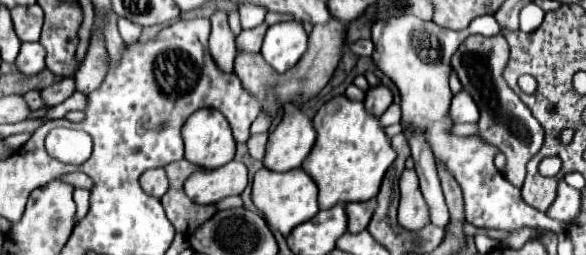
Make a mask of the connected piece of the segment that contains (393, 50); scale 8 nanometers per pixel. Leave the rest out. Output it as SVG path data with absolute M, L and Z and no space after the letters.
M392 16L387 20L378 20L373 26L373 44L375 44L373 60L379 66L379 70L385 72L401 92L401 110L403 110L401 124L413 128L421 126L425 130L425 136L429 138L435 158L439 158L459 182L465 198L465 218L469 224L475 224L477 228L499 228L505 232L529 226L559 234L567 228L567 224L553 220L545 212L539 212L537 208L525 204L521 198L521 190L507 182L503 174L495 168L493 156L497 154L497 148L481 142L477 136L457 138L449 134L451 128L449 60L467 36L471 34L495 36L499 30L493 16L479 16L461 32L441 28L433 22L423 22L417 16Z

